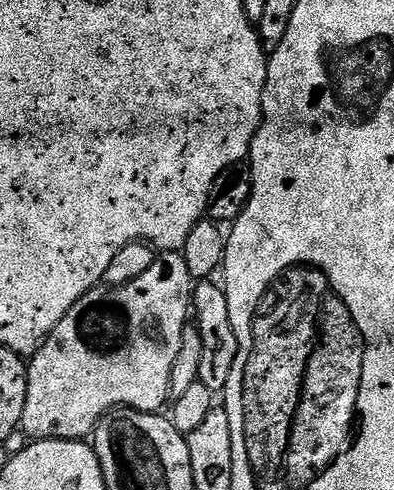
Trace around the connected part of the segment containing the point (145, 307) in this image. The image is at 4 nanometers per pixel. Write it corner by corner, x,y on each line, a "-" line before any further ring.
164,252
156,255
153,266
145,270
145,274
137,274
133,282
120,284
110,289
111,293
103,300
102,287
94,288
91,292
86,292
57,322
57,326
44,340
43,344
30,357
27,364
27,393
25,394
25,414
21,425
22,435
31,437
32,441
37,440
81,440
86,441
94,433
99,425
99,417
107,412
114,412
117,408
136,408
139,412
162,413
168,407
171,394
171,379
173,378
173,366
177,362
177,354
181,354
181,342
185,330
189,326
189,317
193,312
193,281
189,274
189,266
185,266
185,258
182,252

